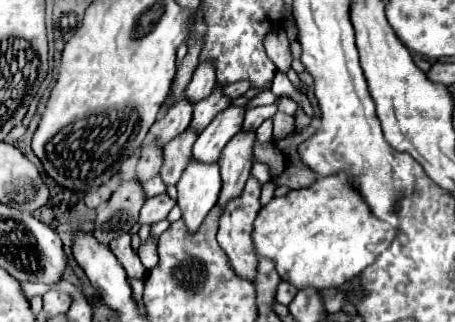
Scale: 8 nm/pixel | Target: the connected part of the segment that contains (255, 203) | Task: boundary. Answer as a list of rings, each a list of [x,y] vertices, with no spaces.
[[[249,177],[245,183],[245,189],[241,191],[241,197],[235,197],[225,207],[225,213],[219,219],[219,233],[217,233],[217,241],[219,241],[221,249],[227,253],[227,257],[231,259],[235,273],[243,279],[249,279],[249,281],[255,279],[255,269],[257,269],[257,257],[253,253],[251,233],[253,233],[253,221],[261,209],[259,193],[261,193],[261,183],[255,177]]]

